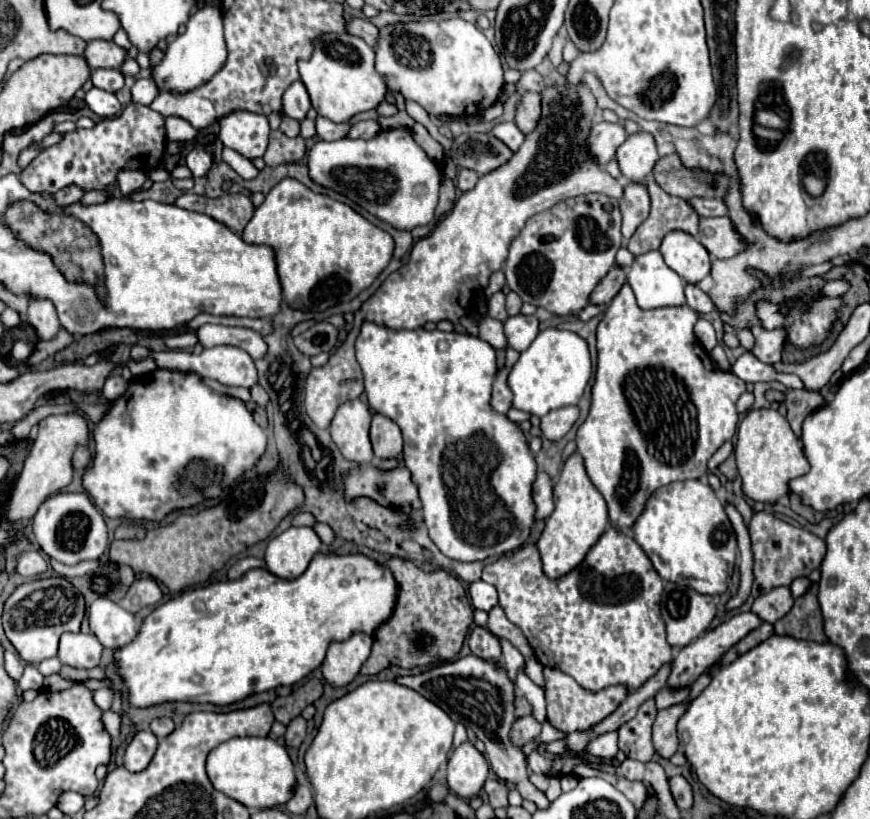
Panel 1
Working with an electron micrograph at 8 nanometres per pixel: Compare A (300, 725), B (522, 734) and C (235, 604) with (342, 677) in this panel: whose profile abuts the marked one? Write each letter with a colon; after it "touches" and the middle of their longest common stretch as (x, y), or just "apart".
A: apart
B: apart
C: touches (343, 640)

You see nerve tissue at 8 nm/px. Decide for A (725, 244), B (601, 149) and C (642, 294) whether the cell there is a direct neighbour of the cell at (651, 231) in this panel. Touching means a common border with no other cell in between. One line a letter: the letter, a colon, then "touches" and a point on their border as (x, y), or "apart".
A: touches (697, 226)
B: apart
C: touches (646, 252)

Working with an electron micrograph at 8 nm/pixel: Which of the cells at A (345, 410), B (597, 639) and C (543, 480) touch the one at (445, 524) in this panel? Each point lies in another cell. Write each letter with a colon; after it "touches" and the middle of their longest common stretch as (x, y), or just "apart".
A: touches (368, 404)
B: touches (511, 551)
C: touches (532, 497)

